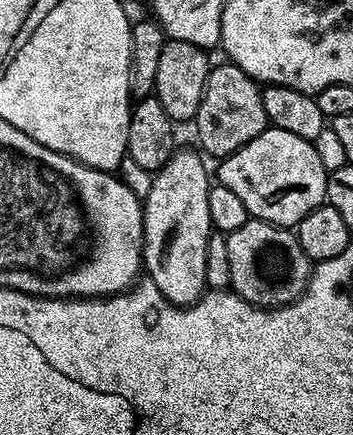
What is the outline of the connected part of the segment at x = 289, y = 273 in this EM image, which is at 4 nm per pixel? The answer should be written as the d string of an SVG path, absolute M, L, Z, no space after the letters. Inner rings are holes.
M250 218L241 228L229 233L227 247L230 249L231 289L253 306L259 309L279 308L297 300L303 294L312 266L291 229Z

